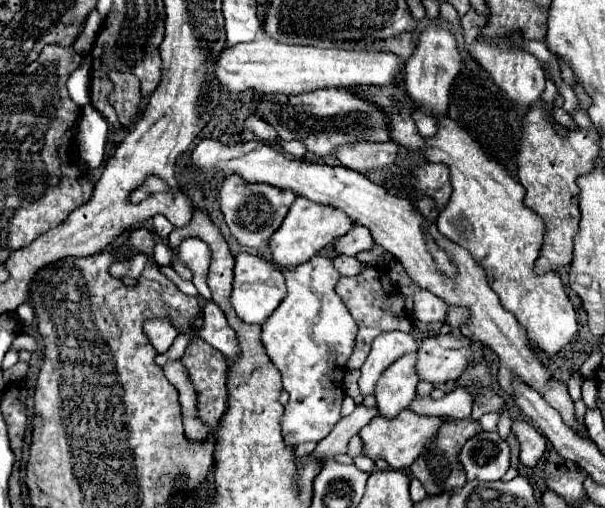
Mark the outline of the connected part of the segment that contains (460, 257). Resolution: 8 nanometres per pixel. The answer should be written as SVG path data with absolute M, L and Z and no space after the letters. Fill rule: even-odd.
M201 140L197 144L197 148L193 150L191 160L201 170L201 174L207 178L213 178L217 174L219 176L239 174L247 182L265 182L265 184L279 186L279 188L291 188L291 190L295 190L297 196L305 196L319 204L331 204L331 206L343 210L347 216L351 216L357 224L367 226L373 234L373 240L379 246L383 246L387 252L391 252L403 264L403 270L409 274L409 278L417 286L439 296L449 306L469 310L469 320L463 324L461 334L467 338L473 338L473 340L481 340L499 356L497 382L499 382L501 390L505 390L509 396L513 396L511 384L513 384L513 378L519 378L523 384L537 390L547 400L547 404L553 406L561 414L563 422L577 436L589 438L589 434L583 430L583 422L575 422L575 406L567 392L565 382L551 378L551 374L543 366L539 354L527 342L527 332L523 330L523 326L519 326L517 318L499 304L497 294L489 288L483 268L477 262L473 262L473 258L467 250L463 250L461 246L455 246L449 238L445 238L437 230L435 220L427 228L423 228L423 216L419 216L419 212L413 208L411 200L399 198L399 196L383 190L383 186L371 182L367 176L363 176L355 170L343 168L343 166L315 164L315 162L307 162L307 160L293 160L293 158L285 156L281 150L277 150L275 146L261 142L261 140L229 144L229 146L215 142L215 140ZM425 236L431 236L435 240L435 244L441 250L445 250L447 256L451 258L451 262L457 266L457 272L453 278L447 278L441 270L437 270L435 260L433 260L431 252L427 250Z

